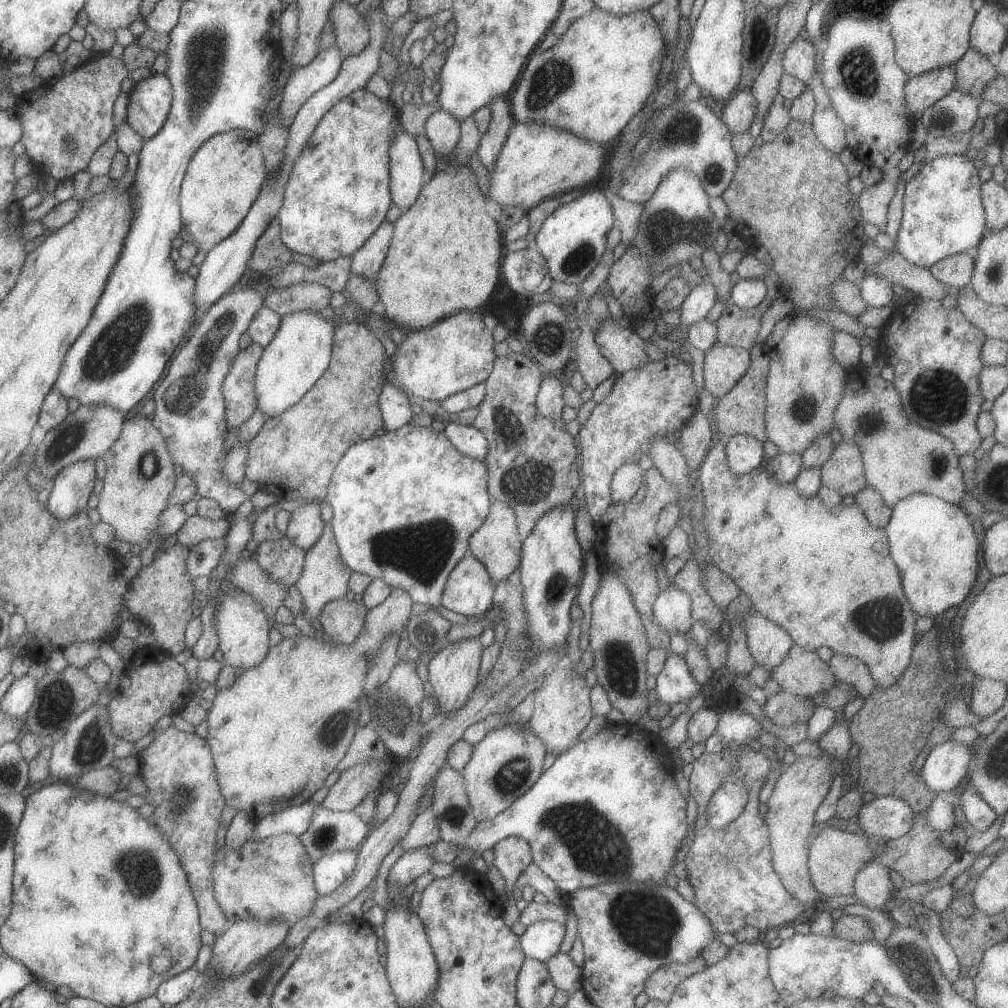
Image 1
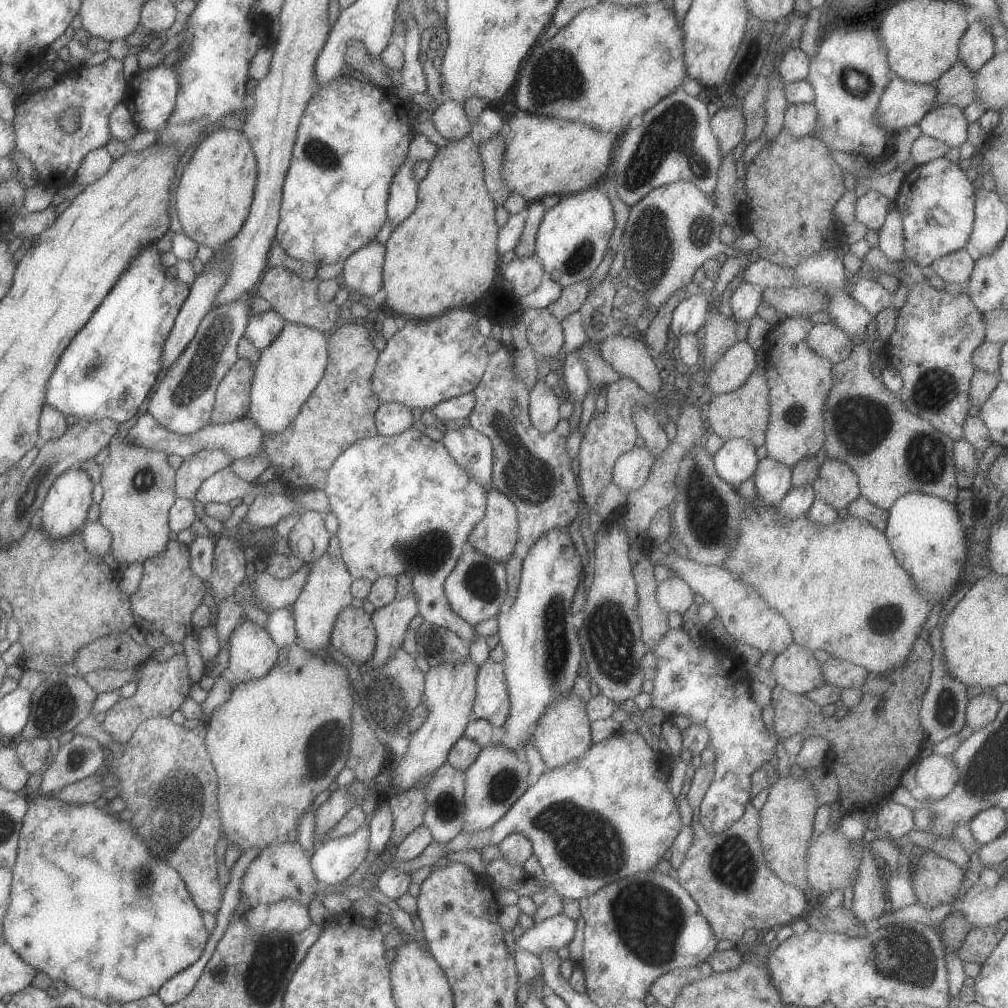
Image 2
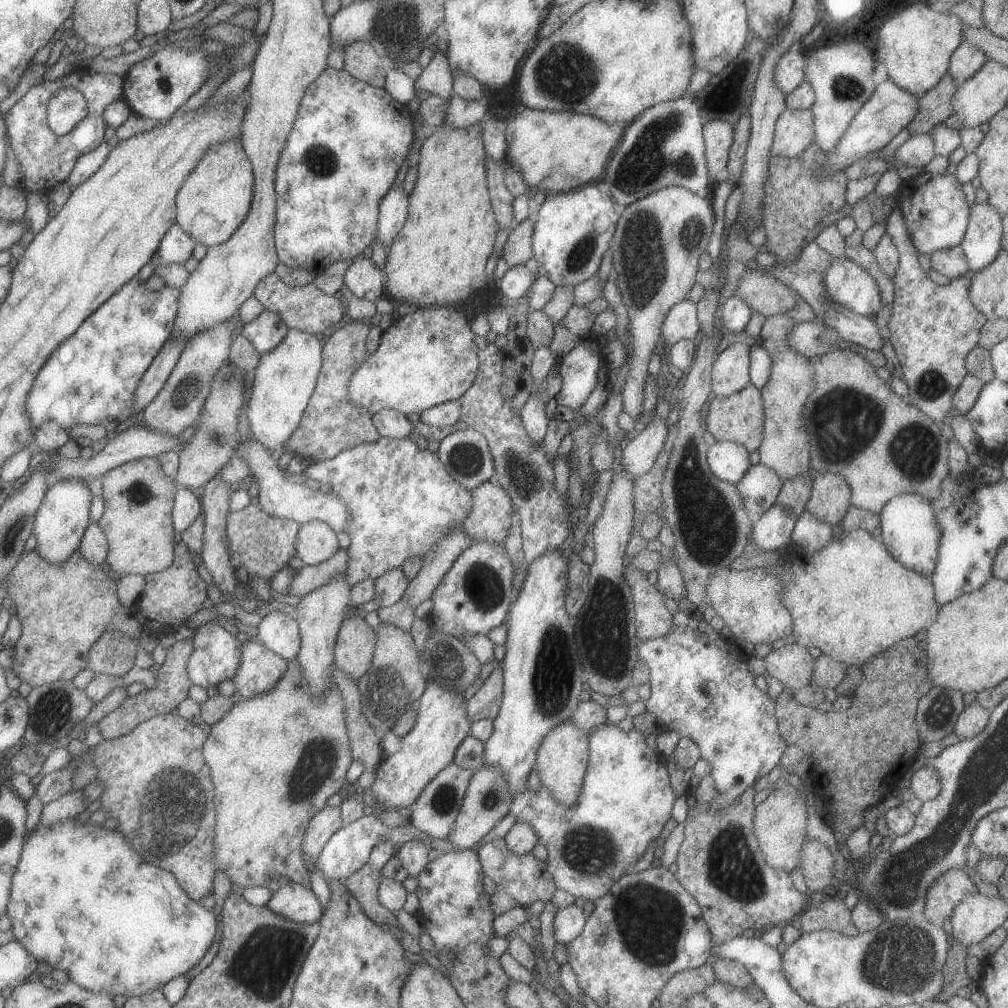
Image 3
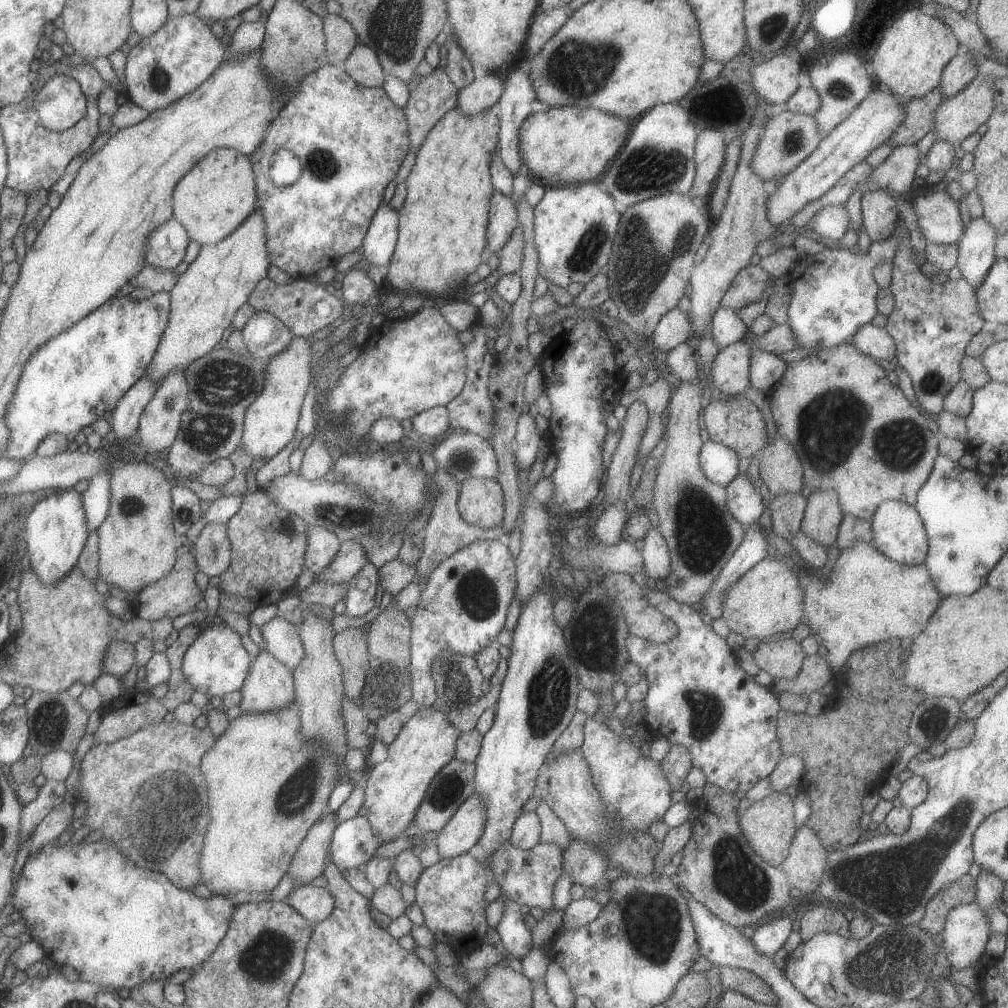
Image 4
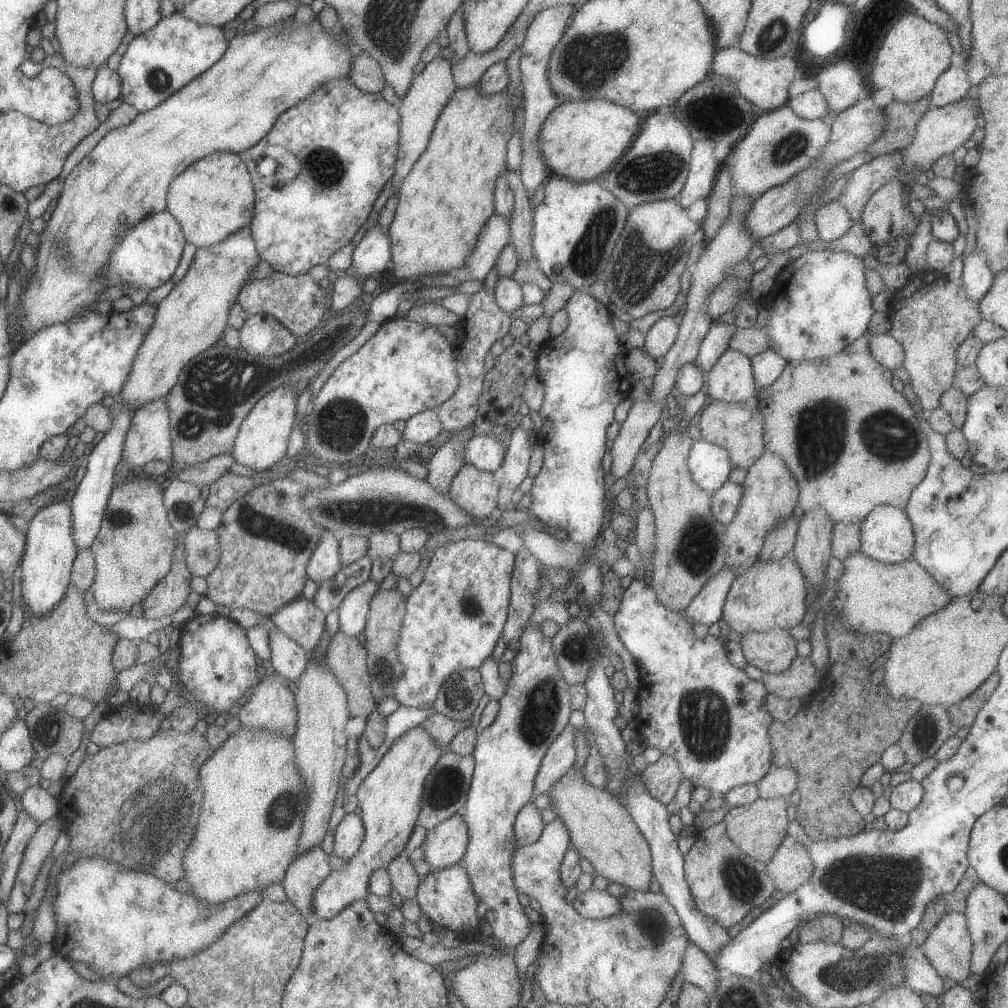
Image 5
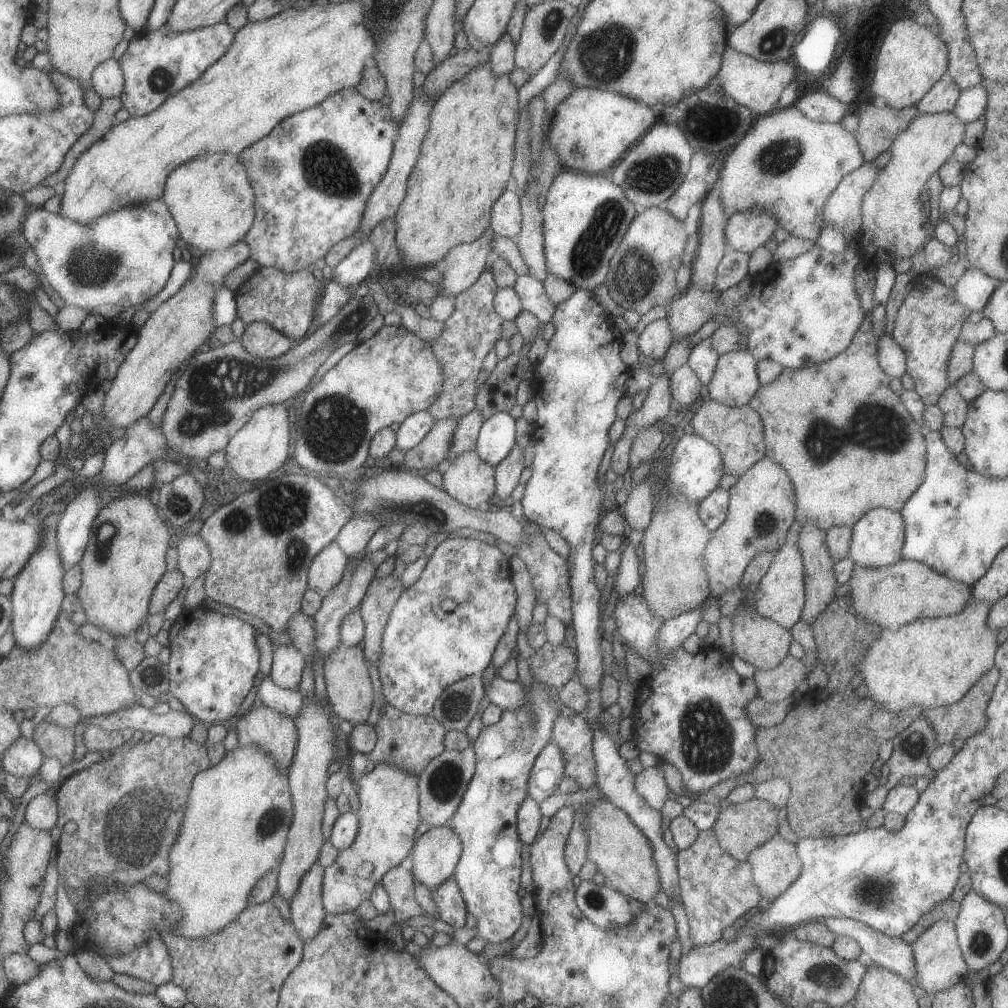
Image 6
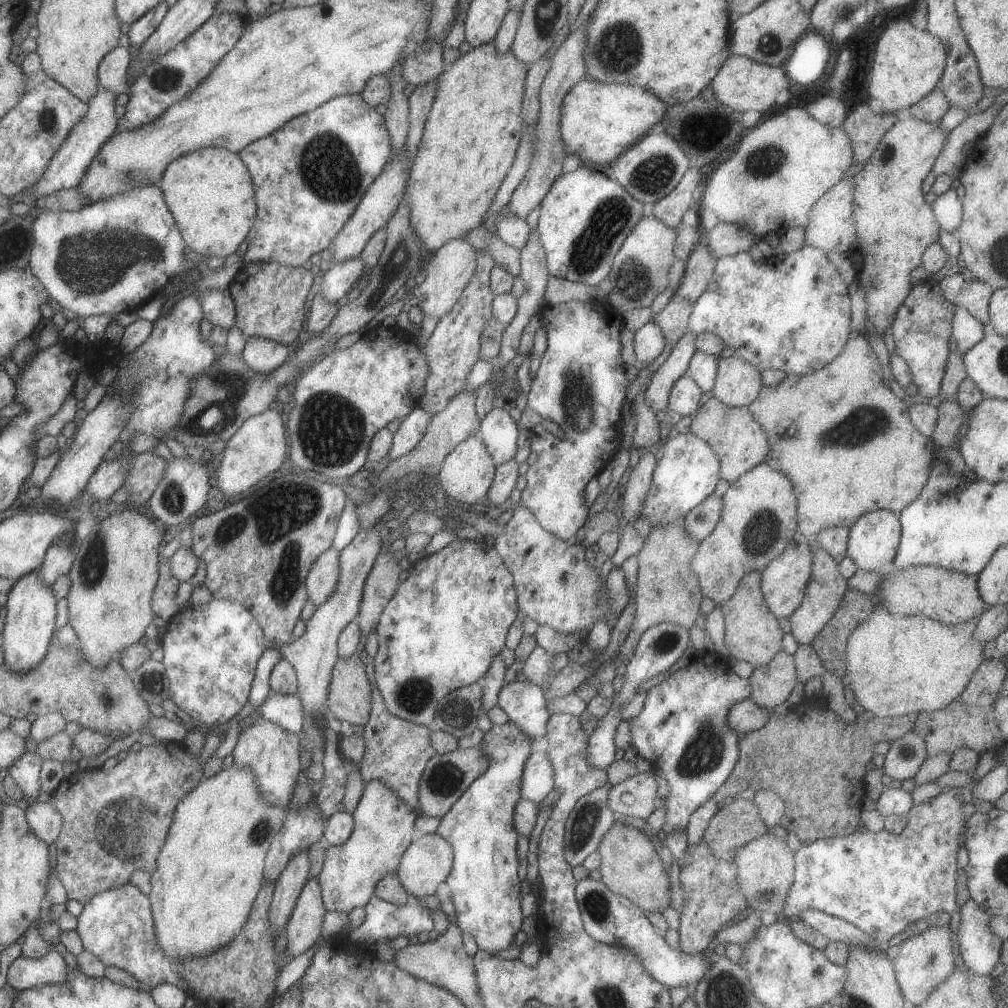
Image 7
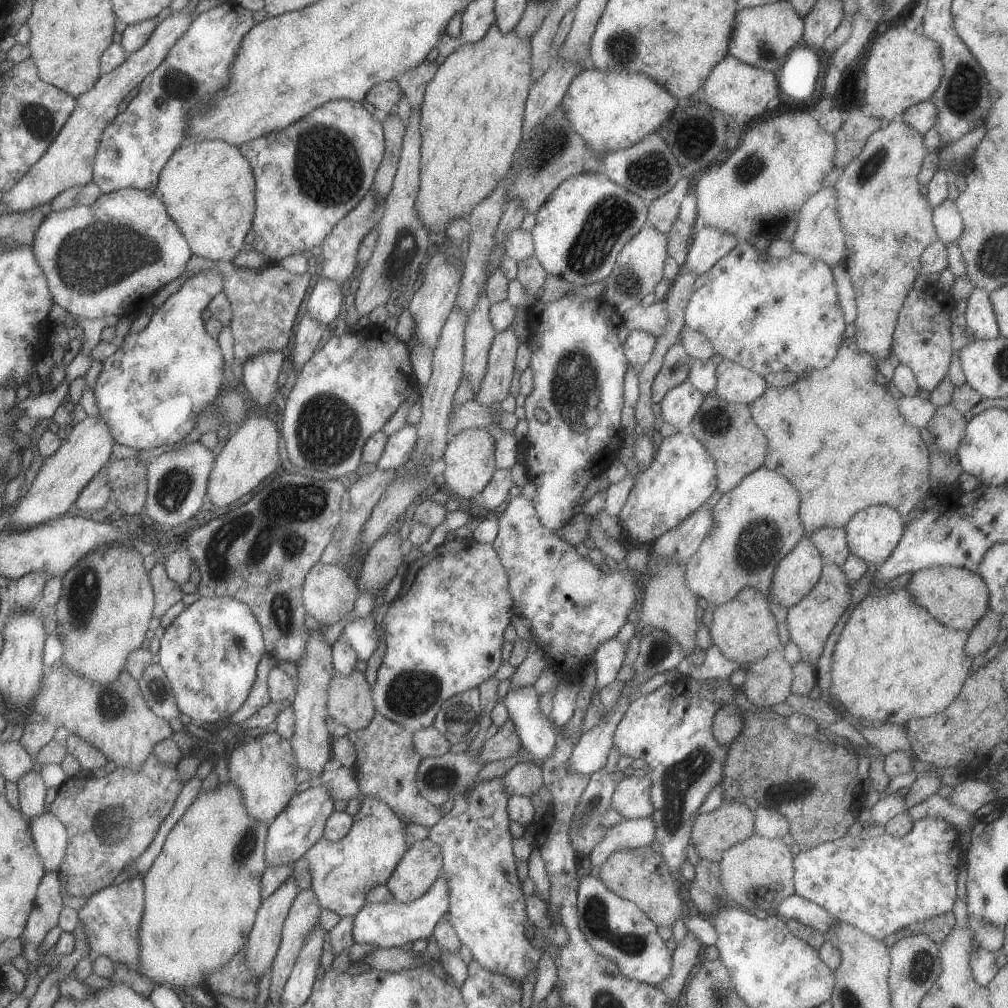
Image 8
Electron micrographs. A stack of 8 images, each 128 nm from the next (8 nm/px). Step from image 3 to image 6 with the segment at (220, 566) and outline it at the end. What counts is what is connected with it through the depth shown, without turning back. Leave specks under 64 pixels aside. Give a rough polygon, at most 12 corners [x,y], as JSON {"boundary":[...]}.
{"boundary":[[196,534],[182,536],[178,570],[186,580],[210,569],[210,550]]}

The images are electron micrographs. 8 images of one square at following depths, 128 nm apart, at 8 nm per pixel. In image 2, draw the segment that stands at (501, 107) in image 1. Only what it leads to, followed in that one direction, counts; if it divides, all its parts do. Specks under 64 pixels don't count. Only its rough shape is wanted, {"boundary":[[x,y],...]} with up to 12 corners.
{"boundary":[[505,137],[483,140],[485,183],[496,203],[509,191],[502,180]]}

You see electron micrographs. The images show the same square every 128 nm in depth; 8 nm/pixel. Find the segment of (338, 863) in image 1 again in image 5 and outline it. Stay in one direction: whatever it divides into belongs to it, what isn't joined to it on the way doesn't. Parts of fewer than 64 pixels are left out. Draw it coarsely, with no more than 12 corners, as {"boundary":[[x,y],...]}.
{"boundary":[[346,813],[335,831],[334,854],[348,862],[360,850],[362,817]]}

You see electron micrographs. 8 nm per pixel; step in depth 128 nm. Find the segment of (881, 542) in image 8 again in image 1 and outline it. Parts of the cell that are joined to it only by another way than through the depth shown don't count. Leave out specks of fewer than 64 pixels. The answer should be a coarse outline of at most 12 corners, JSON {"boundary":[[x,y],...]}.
{"boundary":[[926,493],[893,506],[890,554],[912,610],[962,604],[982,533]]}

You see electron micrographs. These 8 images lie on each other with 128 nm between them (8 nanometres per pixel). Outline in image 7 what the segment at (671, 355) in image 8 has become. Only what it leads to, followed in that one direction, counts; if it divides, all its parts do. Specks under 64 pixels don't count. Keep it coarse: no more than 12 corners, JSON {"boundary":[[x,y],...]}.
{"boundary":[[688,331],[655,371],[645,401],[655,413],[669,408],[675,380],[689,370],[697,334]]}

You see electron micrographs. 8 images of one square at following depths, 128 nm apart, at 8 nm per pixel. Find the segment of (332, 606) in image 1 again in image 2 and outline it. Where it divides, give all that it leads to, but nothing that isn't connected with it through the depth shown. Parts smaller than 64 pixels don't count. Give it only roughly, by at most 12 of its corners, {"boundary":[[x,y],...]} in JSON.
{"boundary":[[362,607],[337,614],[330,642],[349,658],[369,661],[377,643]]}

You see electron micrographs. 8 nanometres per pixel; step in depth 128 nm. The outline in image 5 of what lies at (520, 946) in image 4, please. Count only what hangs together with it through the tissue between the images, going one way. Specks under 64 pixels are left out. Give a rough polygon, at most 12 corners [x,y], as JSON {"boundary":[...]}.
{"boundary":[[529,621],[483,728],[462,862],[511,952],[532,927],[515,820],[569,725],[571,685]]}

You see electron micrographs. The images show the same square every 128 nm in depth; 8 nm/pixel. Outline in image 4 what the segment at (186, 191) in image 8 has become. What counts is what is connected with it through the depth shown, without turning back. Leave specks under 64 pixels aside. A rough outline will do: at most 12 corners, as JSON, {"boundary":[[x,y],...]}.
{"boundary":[[214,149],[177,182],[173,217],[209,245],[255,211],[249,155]]}

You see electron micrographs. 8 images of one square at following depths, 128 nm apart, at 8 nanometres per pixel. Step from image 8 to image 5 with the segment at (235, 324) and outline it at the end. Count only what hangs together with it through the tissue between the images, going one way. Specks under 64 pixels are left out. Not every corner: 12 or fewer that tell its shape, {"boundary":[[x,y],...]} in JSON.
{"boundary":[[309,273],[250,280],[237,301],[297,337],[331,310]]}

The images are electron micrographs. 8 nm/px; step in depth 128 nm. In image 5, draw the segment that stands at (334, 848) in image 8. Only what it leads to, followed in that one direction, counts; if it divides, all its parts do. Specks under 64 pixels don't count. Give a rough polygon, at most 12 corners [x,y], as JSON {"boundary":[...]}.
{"boundary":[[422,725],[359,786],[365,837],[313,894],[334,918],[405,852],[425,782],[446,752]]}

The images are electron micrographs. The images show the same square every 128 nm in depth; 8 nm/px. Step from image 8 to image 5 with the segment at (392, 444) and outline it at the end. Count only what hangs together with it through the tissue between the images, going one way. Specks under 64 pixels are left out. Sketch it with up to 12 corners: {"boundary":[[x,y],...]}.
{"boundary":[[438,408],[415,414],[406,421],[403,440],[415,447],[442,432]]}

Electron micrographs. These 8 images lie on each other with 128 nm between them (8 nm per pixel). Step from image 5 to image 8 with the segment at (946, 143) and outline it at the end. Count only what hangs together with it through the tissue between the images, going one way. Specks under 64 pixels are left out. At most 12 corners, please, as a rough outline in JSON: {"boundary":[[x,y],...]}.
{"boundary":[[925,136],[868,137],[836,189],[857,347],[889,358],[939,240]]}

